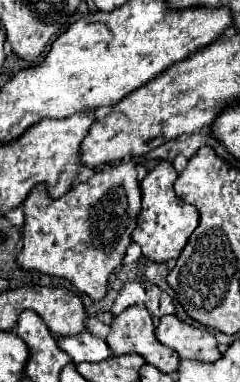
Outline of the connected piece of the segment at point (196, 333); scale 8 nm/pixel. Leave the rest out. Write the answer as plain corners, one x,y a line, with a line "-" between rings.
164,315
160,319
156,327
156,337
166,347
174,349
180,359
194,359
202,363
212,363
220,359
216,337
210,331
202,327
192,327
174,315

